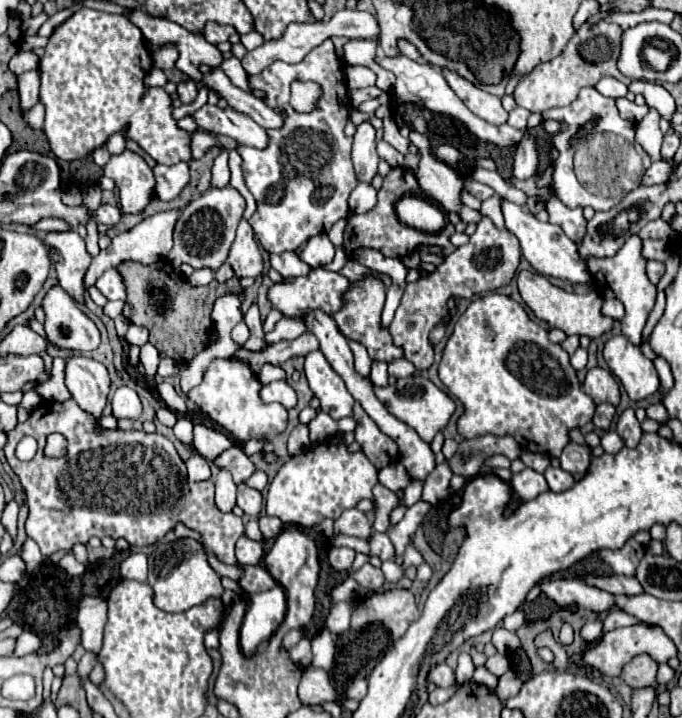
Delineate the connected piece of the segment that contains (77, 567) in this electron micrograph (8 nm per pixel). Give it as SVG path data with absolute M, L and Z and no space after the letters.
M73 554L64 556L58 564L69 576L73 577L81 576L87 569L87 566L79 563Z

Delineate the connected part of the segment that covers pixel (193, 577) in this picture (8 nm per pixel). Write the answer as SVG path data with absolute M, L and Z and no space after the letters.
M181 538L171 544L159 544L149 556L147 584L155 590L155 604L167 612L183 612L191 606L205 602L207 598L219 598L223 594L221 576L211 568L205 546L193 538Z

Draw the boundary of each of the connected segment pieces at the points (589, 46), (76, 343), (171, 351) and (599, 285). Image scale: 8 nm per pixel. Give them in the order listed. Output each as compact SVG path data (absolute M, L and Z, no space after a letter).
M599 20L597 24L585 22L583 26L579 26L579 30L575 30L569 44L557 58L537 64L519 82L519 86L513 92L517 106L523 106L531 112L545 112L549 108L569 106L583 86L595 86L605 76L613 76L629 86L633 80L617 70L617 54L621 52L621 34L623 30L619 24L611 24L605 20Z
M51 286L43 298L45 332L53 346L73 352L91 352L99 346L97 326L79 310L77 302L59 286Z
M123 262L119 266L119 272L127 286L127 306L125 316L137 324L145 326L149 330L149 342L159 350L161 358L173 358L175 362L189 362L193 360L205 346L209 346L209 334L213 328L211 312L213 304L219 296L225 294L239 294L243 300L243 288L239 284L239 278L233 276L229 282L217 282L213 280L207 286L191 286L183 276L173 278L173 270L169 262L157 262L155 266L145 266L139 262Z
M637 234L629 236L625 240L625 244L617 250L615 256L587 260L589 270L595 278L595 290L603 298L617 298L625 304L625 318L621 320L621 328L623 328L623 336L629 342L633 342L635 346L639 346L643 340L643 328L645 328L645 322L649 318L649 312L653 310L655 294L657 294L657 288L649 282L647 274L645 274L645 262L647 260L641 254L641 238Z

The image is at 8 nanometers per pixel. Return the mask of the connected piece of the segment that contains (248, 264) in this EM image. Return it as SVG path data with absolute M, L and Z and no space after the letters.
M241 220L241 224L237 228L237 238L235 238L235 242L229 250L229 258L227 258L227 262L231 264L231 268L235 270L235 274L239 278L245 278L245 276L257 278L263 272L263 256L253 238L255 236L253 236L249 222Z

